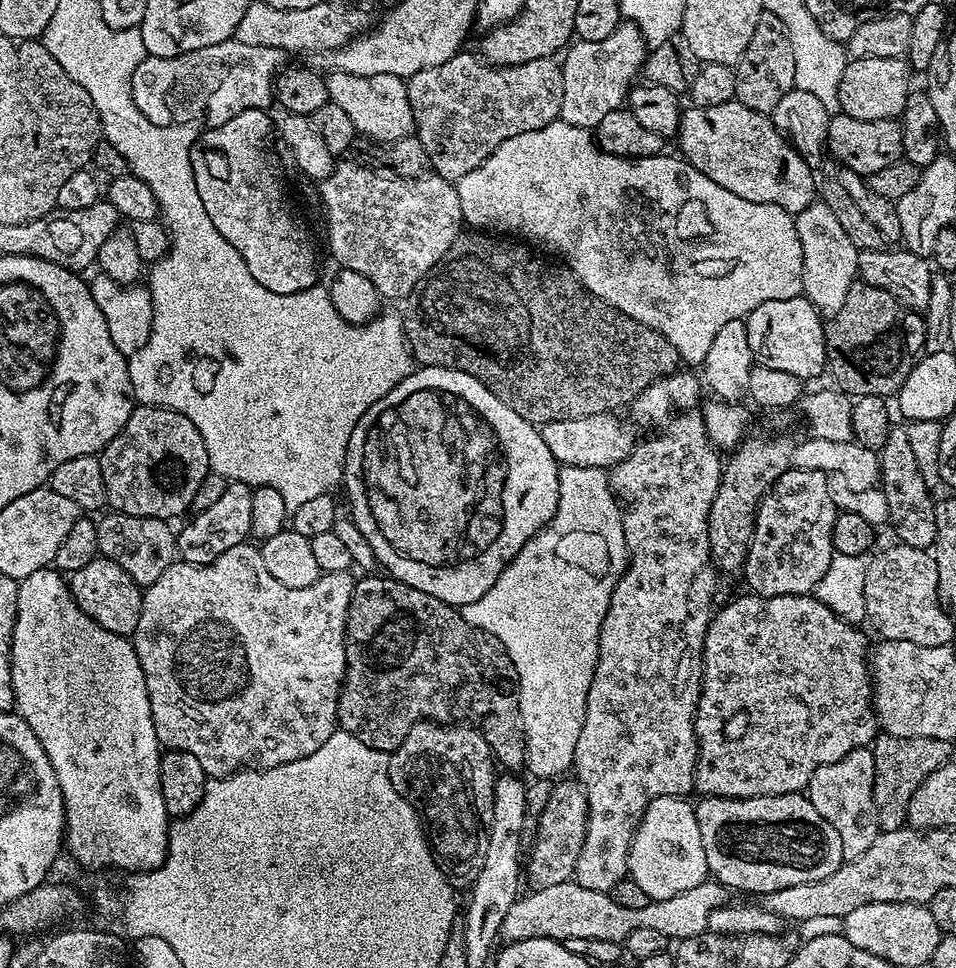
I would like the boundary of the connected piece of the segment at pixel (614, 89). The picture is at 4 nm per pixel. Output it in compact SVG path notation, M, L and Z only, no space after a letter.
M629 22L619 24L614 34L610 34L610 38L602 38L602 42L576 40L563 53L560 64L562 106L559 119L570 126L595 130L598 122L602 122L602 118L606 118L609 111L604 100L610 99L611 96L627 97L634 81L641 75L649 51L639 26Z

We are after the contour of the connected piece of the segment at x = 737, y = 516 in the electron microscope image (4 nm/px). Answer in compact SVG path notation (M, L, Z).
M752 434L740 441L735 451L729 455L733 455L729 460L727 457L723 461L718 494L714 494L714 502L708 511L708 537L712 547L712 563L721 573L739 573L743 569L744 559L748 556L748 547L754 534L756 512L761 502L764 501L764 495L774 486L774 482L778 482L778 478L782 478L782 474L792 467L792 455L795 449L794 440L788 436L755 436Z

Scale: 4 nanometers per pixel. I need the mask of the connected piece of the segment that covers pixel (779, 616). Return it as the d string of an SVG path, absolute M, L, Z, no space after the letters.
M747 594L748 596L740 596L737 600L732 600L724 609L717 611L713 615L710 626L706 630L706 638L704 639L704 669L702 670L702 682L700 683L700 697L696 703L696 720L694 722L694 730L696 731L696 745L698 746L698 754L696 755L696 773L692 779L695 791L701 797L721 796L724 800L741 800L742 798L758 798L759 796L781 796L782 794L790 794L791 792L803 793L808 787L810 778L814 774L814 770L823 761L825 764L836 762L838 758L844 758L850 750L855 748L869 747L875 741L878 735L878 725L876 722L876 710L872 706L872 678L870 675L870 643L859 632L857 625L850 620L844 620L841 616L836 616L834 610L830 610L830 606L823 604L821 600L817 600L815 595L805 594L802 596L757 596L755 594Z

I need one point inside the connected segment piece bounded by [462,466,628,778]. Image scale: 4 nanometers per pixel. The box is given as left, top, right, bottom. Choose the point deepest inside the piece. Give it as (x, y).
(547, 607)

